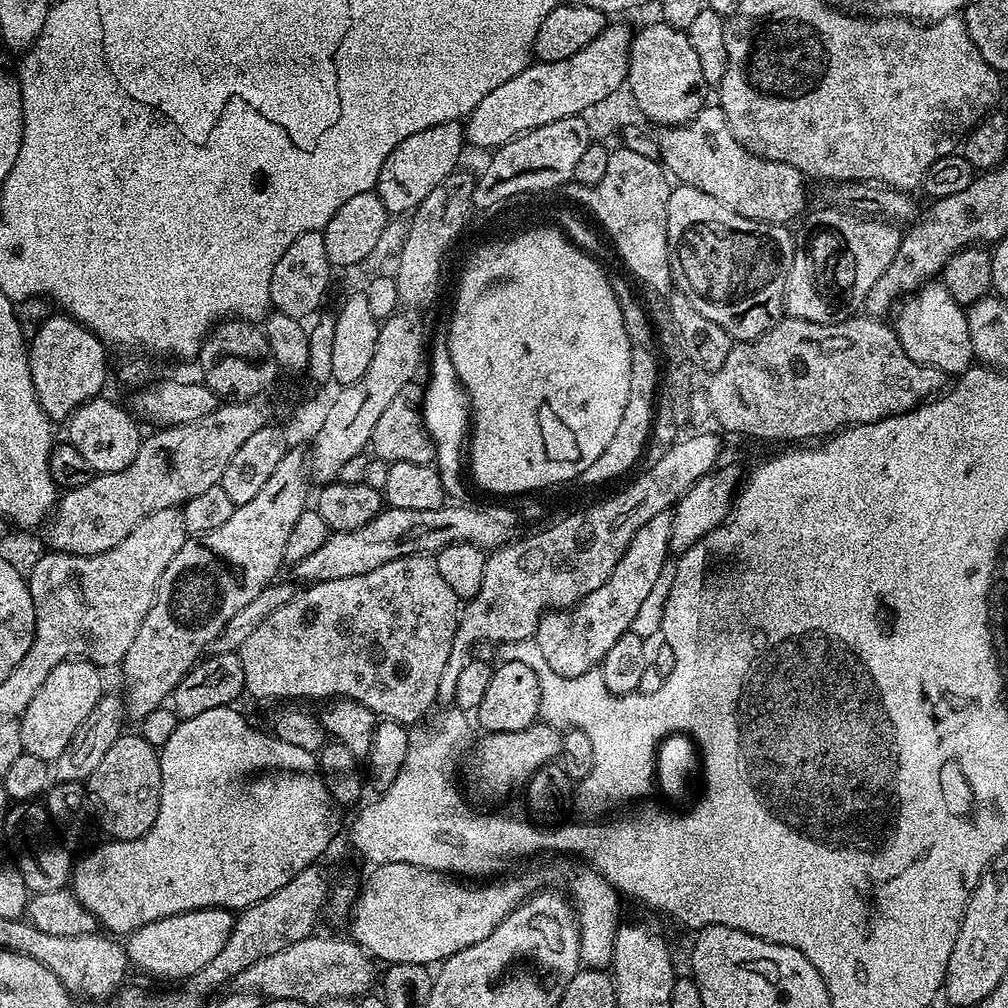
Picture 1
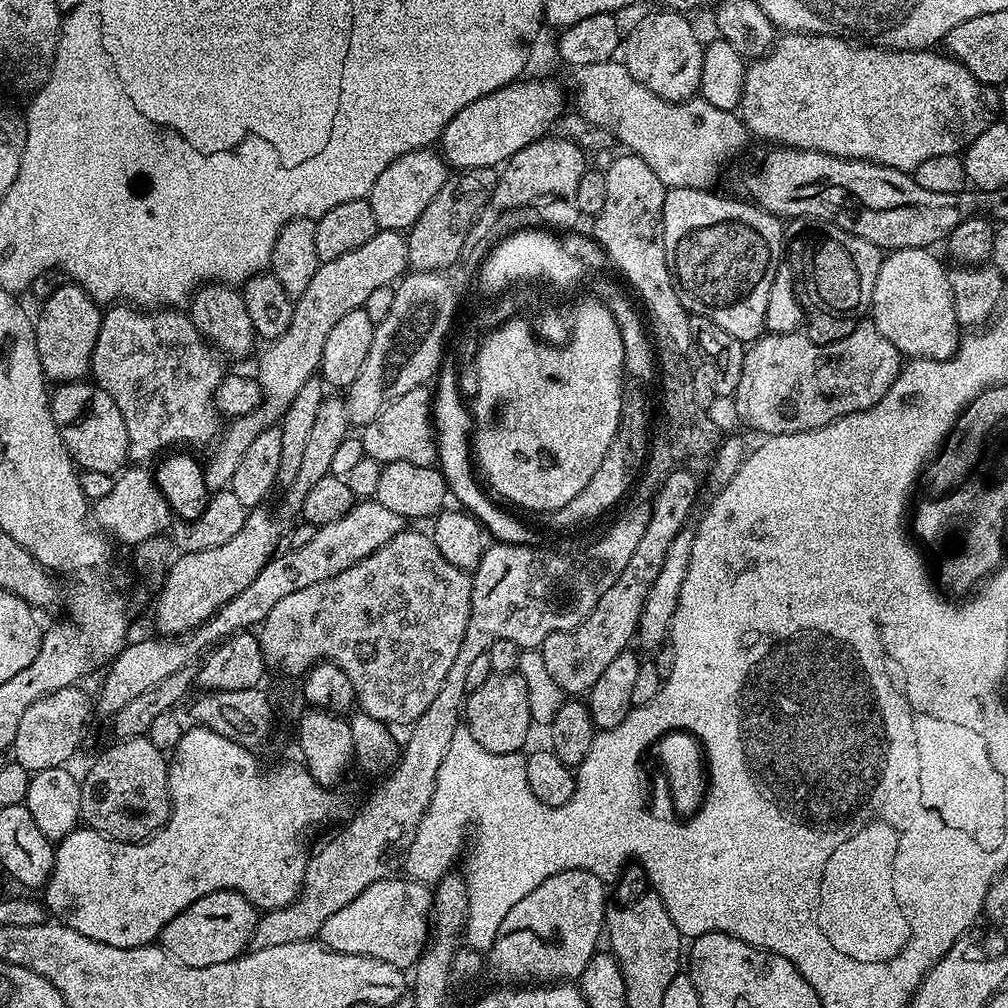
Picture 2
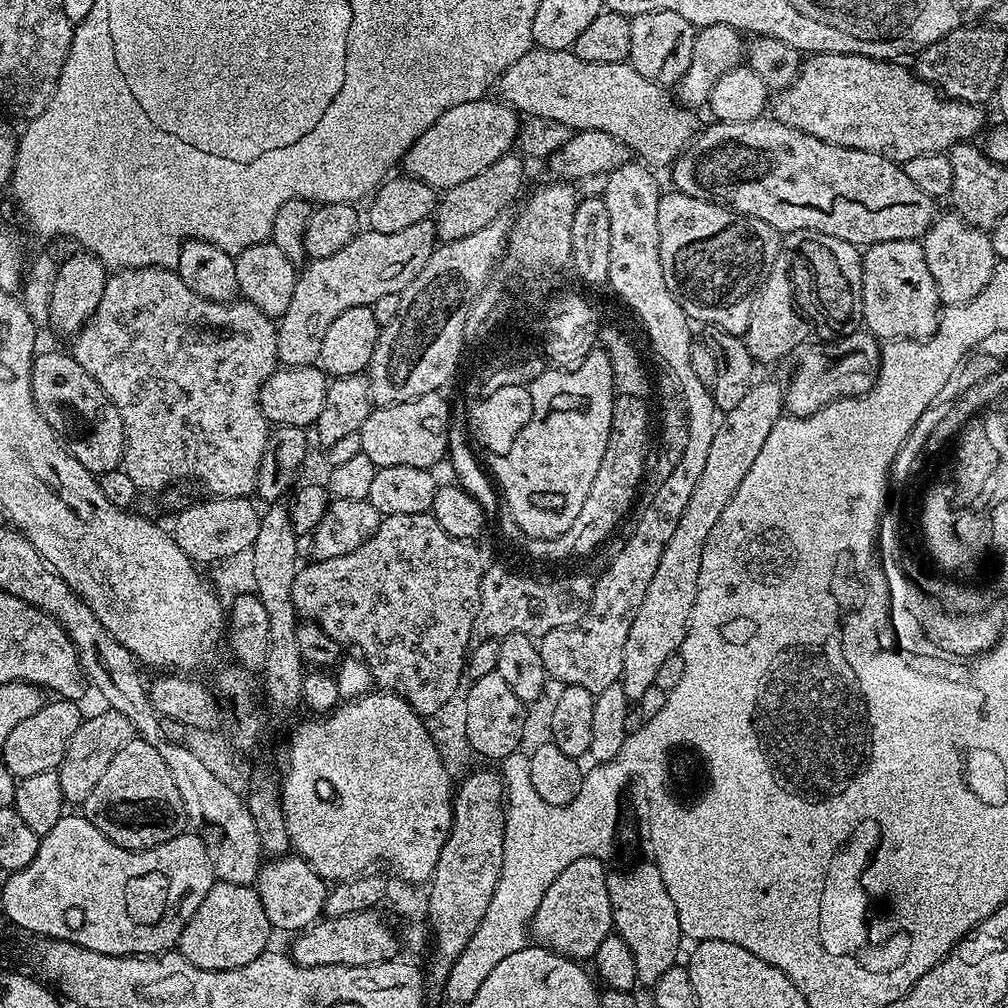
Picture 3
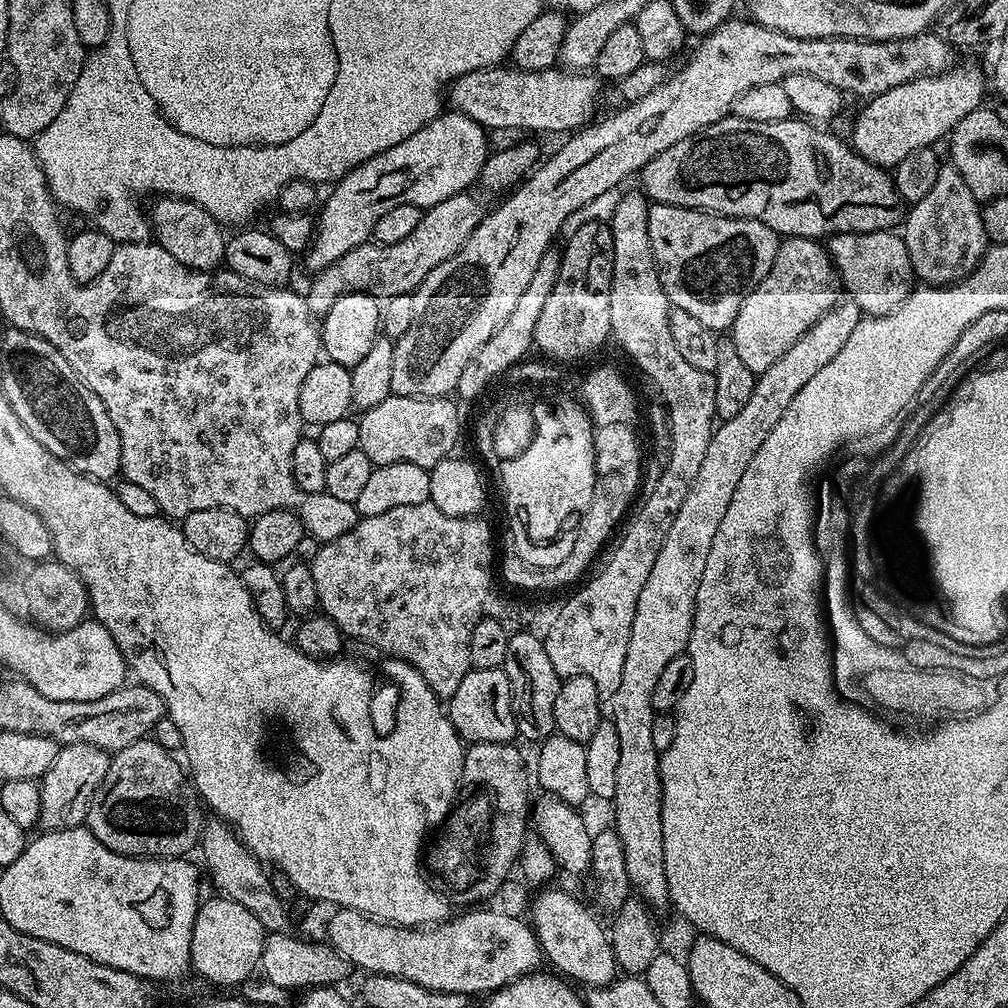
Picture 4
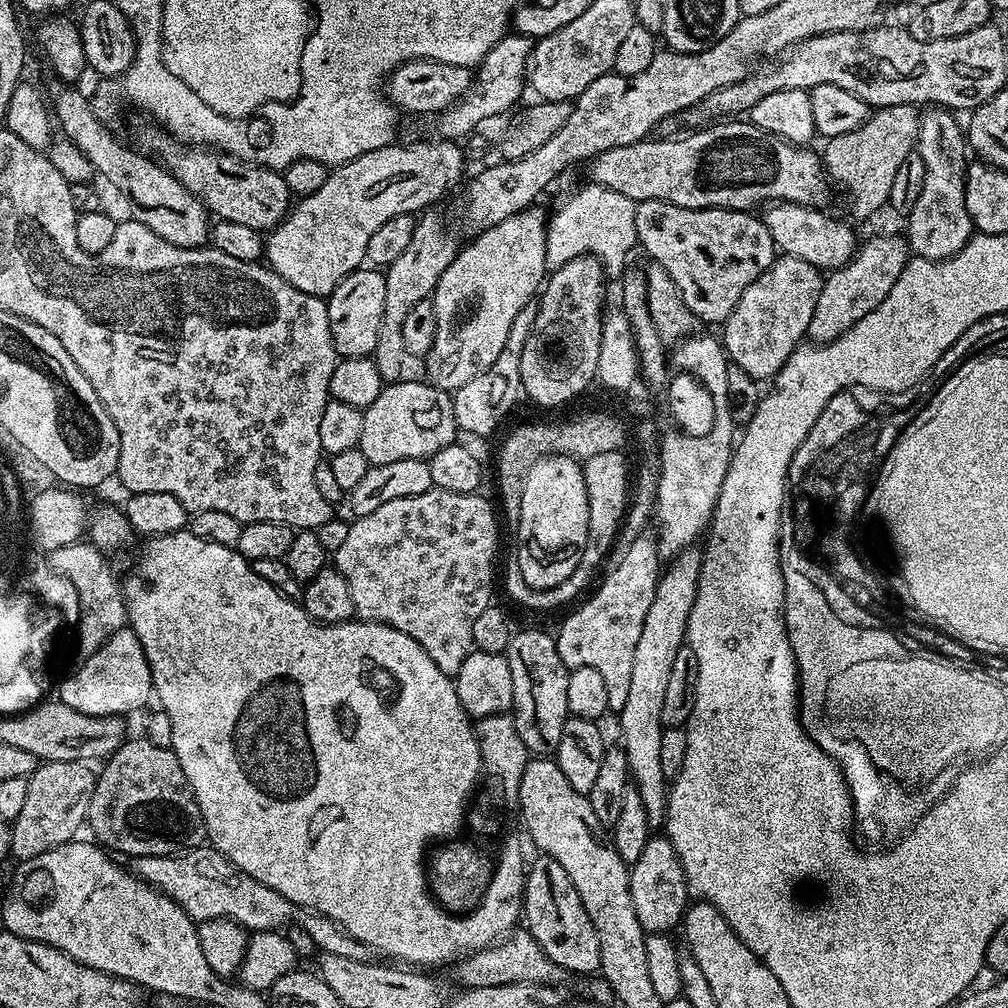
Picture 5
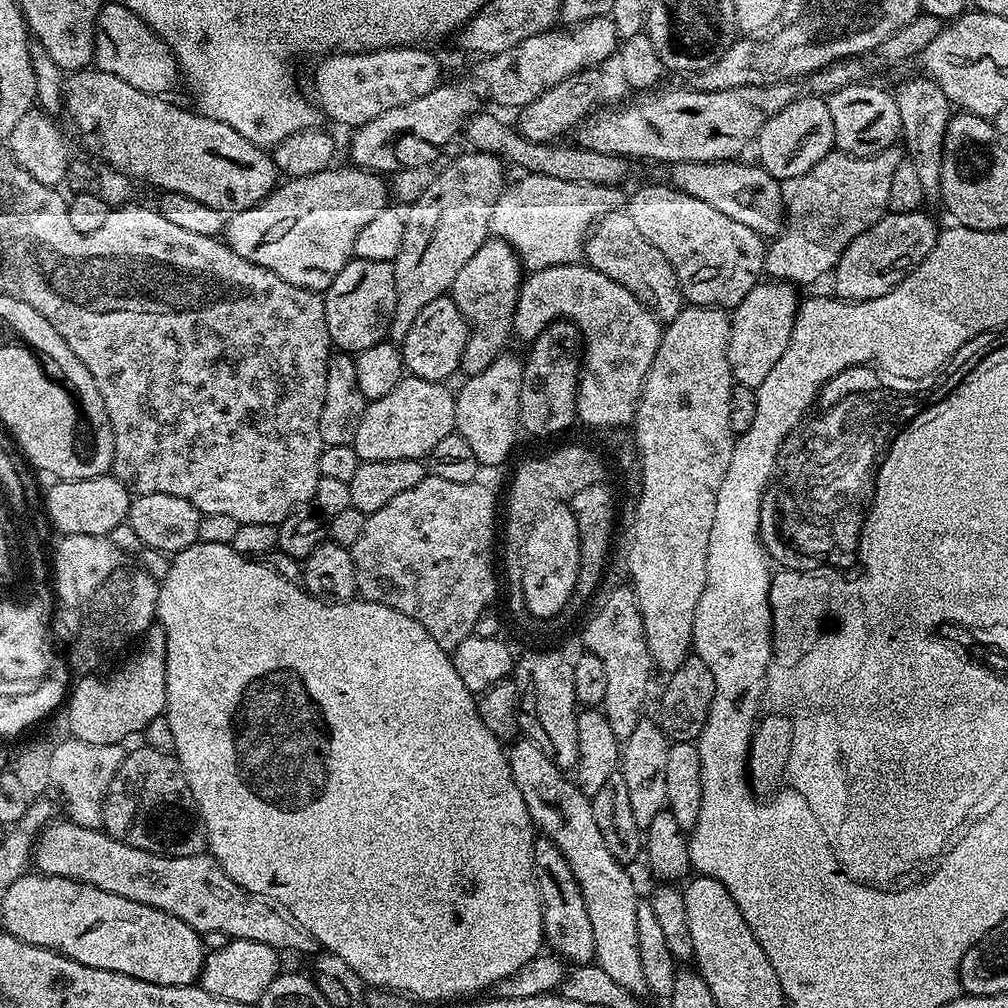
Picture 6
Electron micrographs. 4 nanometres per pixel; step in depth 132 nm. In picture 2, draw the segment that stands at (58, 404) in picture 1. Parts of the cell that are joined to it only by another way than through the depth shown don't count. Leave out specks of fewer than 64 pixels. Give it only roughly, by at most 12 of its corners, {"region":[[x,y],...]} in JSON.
{"region":[[64,282],[35,317],[42,370],[89,375],[101,305]]}

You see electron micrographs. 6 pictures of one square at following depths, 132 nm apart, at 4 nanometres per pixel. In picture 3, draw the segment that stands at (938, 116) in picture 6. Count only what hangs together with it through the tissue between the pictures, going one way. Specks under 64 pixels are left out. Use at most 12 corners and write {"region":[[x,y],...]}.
{"region":[[948,210],[922,243],[941,305],[986,290],[991,235]]}

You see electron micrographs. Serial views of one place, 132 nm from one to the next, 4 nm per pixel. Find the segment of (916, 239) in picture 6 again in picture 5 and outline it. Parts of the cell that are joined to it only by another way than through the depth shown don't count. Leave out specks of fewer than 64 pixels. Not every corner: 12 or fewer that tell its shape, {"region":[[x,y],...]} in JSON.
{"region":[[872,236],[833,268],[808,336],[829,344],[894,290],[908,241]]}

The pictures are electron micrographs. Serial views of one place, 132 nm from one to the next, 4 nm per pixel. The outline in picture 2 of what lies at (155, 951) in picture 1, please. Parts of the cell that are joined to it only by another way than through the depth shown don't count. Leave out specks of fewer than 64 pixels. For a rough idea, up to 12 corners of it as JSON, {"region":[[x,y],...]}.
{"region":[[223,888],[170,918],[159,947],[182,966],[244,955],[258,909]]}

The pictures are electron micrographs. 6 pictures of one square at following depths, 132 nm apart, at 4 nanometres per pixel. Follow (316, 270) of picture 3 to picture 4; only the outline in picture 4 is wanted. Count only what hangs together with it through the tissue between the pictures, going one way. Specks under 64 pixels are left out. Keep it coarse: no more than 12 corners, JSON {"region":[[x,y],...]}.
{"region":[[471,191],[421,215],[402,242],[360,244],[315,273],[323,318],[347,292],[412,292],[483,222]]}

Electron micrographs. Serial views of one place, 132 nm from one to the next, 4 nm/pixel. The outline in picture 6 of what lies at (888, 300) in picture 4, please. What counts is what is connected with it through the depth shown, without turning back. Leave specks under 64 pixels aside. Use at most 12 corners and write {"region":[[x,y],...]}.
{"region":[[682,162],[679,192],[759,236],[780,235],[786,192],[759,163]]}

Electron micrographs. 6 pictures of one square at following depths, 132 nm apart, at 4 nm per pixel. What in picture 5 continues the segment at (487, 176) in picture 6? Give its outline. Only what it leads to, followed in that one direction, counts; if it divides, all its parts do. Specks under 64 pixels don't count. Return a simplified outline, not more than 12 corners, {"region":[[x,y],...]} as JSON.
{"region":[[428,210],[386,268],[386,307],[370,359],[405,375],[406,314],[429,299],[458,243]]}

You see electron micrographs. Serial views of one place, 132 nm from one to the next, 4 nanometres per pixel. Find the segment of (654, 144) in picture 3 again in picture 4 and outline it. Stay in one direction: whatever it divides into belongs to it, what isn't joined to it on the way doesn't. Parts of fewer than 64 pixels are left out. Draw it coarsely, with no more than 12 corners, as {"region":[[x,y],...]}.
{"region":[[515,66],[453,80],[446,100],[485,130],[572,134],[601,81]]}

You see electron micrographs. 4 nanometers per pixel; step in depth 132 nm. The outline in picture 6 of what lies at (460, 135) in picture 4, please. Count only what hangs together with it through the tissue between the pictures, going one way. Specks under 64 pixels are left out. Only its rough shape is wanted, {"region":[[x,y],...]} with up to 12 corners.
{"region":[[333,166],[231,213],[234,254],[317,294],[390,200]]}

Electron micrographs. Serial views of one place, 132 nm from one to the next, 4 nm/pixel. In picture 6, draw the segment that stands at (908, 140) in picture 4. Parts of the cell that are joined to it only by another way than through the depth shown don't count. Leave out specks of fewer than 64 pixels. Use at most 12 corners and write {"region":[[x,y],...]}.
{"region":[[833,150],[795,181],[764,271],[835,269],[888,212],[905,159]]}

